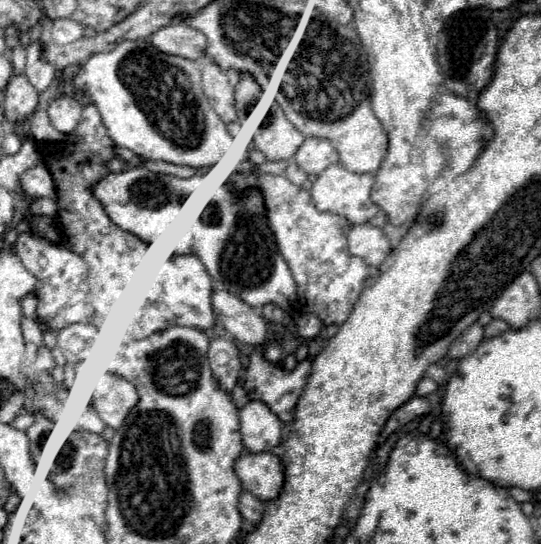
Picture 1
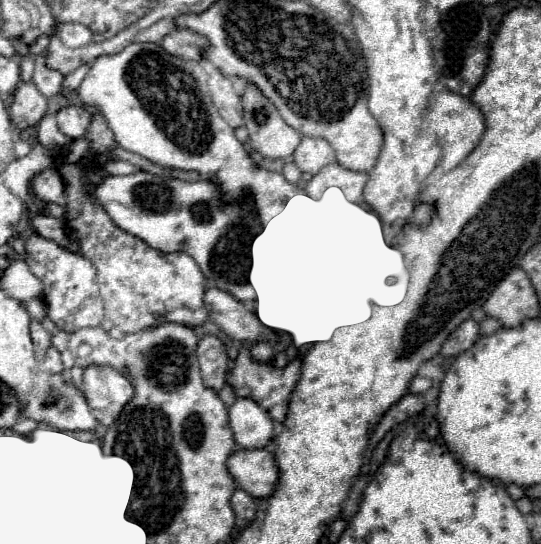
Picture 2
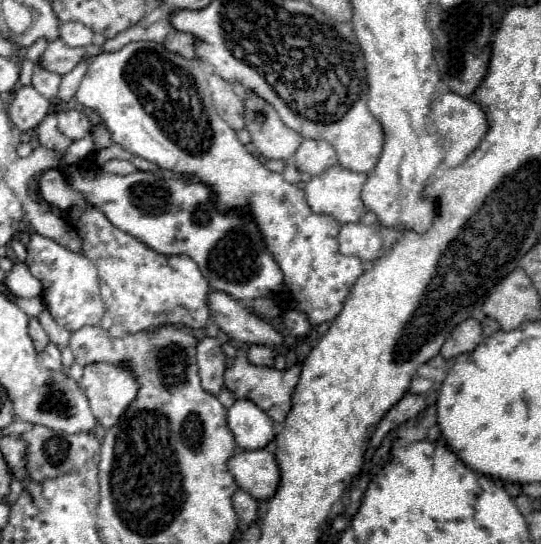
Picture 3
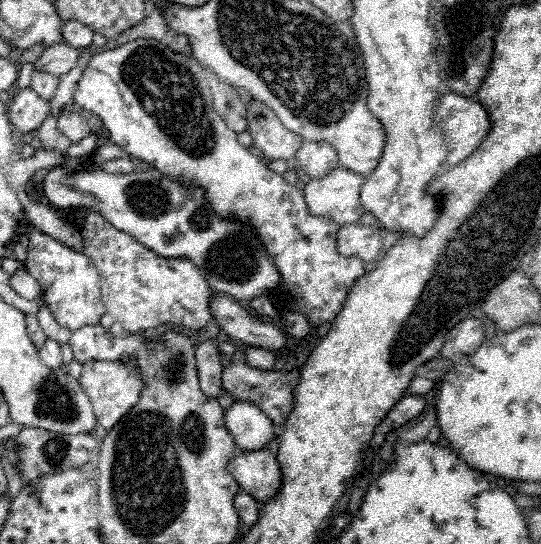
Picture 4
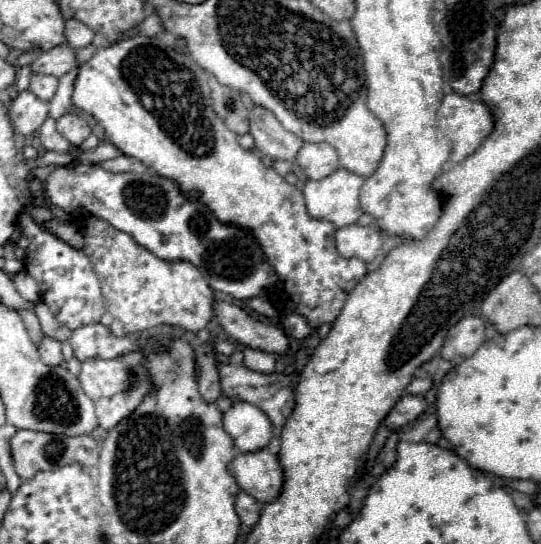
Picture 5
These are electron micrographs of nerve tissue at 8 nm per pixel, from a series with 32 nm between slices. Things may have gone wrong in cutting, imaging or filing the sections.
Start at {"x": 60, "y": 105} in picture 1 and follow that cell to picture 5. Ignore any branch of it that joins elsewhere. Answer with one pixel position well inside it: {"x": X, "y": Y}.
{"x": 73, "y": 127}

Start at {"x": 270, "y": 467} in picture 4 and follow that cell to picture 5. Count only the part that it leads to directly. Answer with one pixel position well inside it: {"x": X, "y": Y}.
{"x": 258, "y": 473}

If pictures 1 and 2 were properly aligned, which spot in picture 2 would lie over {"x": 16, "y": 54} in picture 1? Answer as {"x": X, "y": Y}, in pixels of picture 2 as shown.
{"x": 25, "y": 59}

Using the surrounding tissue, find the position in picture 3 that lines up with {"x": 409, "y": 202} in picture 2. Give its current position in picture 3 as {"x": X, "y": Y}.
{"x": 409, "y": 202}

